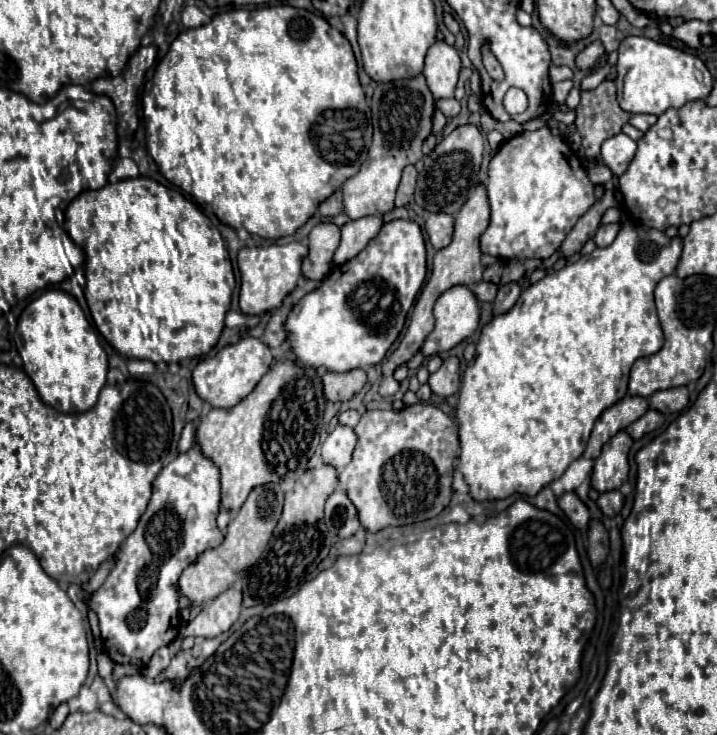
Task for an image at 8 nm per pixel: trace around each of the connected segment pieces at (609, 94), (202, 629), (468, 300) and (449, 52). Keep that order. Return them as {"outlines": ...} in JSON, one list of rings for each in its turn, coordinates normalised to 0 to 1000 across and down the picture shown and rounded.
{"outlines":[[[[842,107],[831,121],[809,127],[809,143],[803,146],[803,176],[812,184],[812,197],[820,216],[837,211],[837,197],[854,184],[862,184],[873,170],[879,154],[868,151],[859,137],[859,121],[854,107]]],[[[318,801],[301,815],[296,815],[293,823],[282,826],[282,831],[265,848],[254,852],[248,868],[304,867],[307,861],[318,859],[332,845],[335,829],[338,829],[338,807],[329,801]]],[[[630,390],[611,404],[605,431],[608,445],[589,469],[589,480],[594,486],[628,478],[667,448],[667,410],[653,390]]],[[[608,56],[594,75],[591,105],[605,135],[633,132],[633,118],[642,102],[642,78],[633,64]]]]}

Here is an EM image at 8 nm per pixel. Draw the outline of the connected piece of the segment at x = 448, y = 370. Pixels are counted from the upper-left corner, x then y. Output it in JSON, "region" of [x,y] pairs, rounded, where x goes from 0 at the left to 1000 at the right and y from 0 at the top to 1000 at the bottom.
{"region":[[[622,488],[616,494],[616,499],[600,510],[600,518],[597,518],[600,529],[605,537],[611,540],[628,540],[639,532],[642,527],[642,507],[639,507],[639,497],[633,497],[633,502],[628,499],[628,488]]]}

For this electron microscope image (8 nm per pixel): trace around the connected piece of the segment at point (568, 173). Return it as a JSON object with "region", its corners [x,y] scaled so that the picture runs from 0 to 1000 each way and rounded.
{"region":[[[767,176],[731,178],[697,197],[683,219],[681,233],[681,273],[683,273],[683,306],[669,322],[669,339],[678,347],[695,350],[697,355],[720,352],[764,352],[778,341],[787,322],[801,312],[806,298],[828,279],[828,252],[823,249],[817,230],[801,211],[795,197],[770,184]]]}

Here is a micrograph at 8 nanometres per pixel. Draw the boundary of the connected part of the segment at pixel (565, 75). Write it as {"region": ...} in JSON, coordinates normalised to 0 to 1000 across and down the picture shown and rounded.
{"region":[[[767,91],[767,107],[770,113],[778,113],[778,110],[787,110],[787,107],[798,107],[798,94],[795,91]]]}

